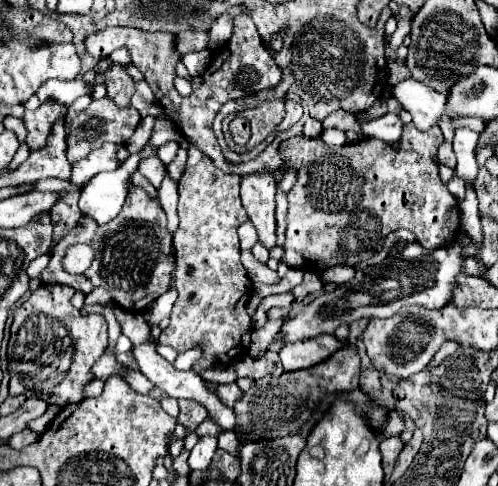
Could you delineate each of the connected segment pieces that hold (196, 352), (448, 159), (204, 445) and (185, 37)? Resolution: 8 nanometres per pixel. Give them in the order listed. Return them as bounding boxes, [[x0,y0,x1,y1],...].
[[173,348,201,370],[437,142,455,170],[189,436,217,470],[175,32,209,56]]

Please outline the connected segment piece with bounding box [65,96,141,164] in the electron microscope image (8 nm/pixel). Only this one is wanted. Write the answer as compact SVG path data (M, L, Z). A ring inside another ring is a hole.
M107 96L101 98L101 100L93 98L91 106L89 106L87 110L79 112L79 116L71 120L69 134L67 134L67 150L65 150L67 160L73 164L73 162L85 158L91 150L99 148L99 146L105 144L105 142L125 144L125 142L133 136L133 132L135 132L139 120L141 120L141 116L139 116L139 112L137 112L133 106L129 106L129 108L119 108L119 106L113 104L113 100L109 100Z

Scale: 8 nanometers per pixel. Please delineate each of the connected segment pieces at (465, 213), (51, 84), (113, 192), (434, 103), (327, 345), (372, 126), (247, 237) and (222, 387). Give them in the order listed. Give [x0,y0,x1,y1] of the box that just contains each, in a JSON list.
[[459,186,481,242],[37,74,105,104],[79,143,157,222],[395,78,447,132],[279,334,345,370],[361,114,403,142],[239,220,257,250],[217,382,241,408]]

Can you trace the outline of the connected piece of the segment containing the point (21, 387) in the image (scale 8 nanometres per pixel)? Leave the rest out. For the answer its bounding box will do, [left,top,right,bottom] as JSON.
[9,284,107,406]

